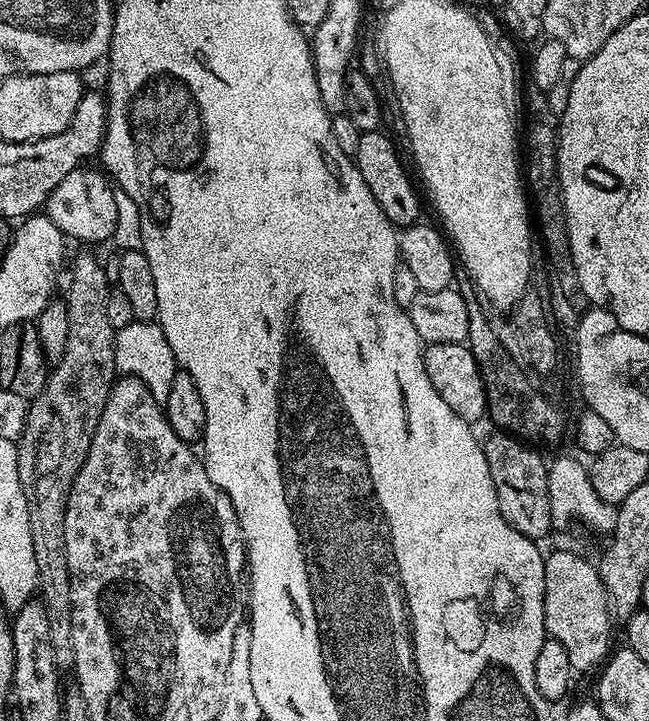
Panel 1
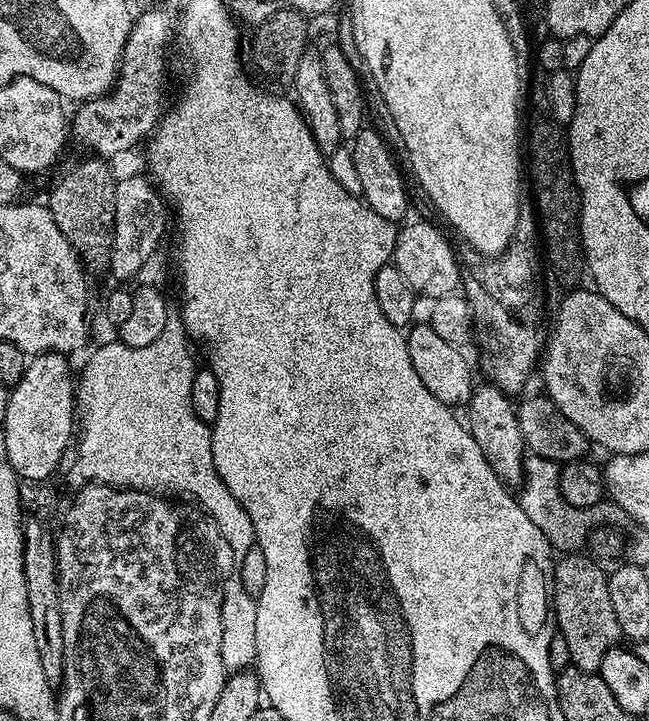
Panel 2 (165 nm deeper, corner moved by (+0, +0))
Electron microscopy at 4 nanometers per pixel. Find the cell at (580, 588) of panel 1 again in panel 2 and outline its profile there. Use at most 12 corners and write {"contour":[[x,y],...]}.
{"contour":[[564,554],[552,611],[571,667],[599,673],[621,643],[605,569]]}

